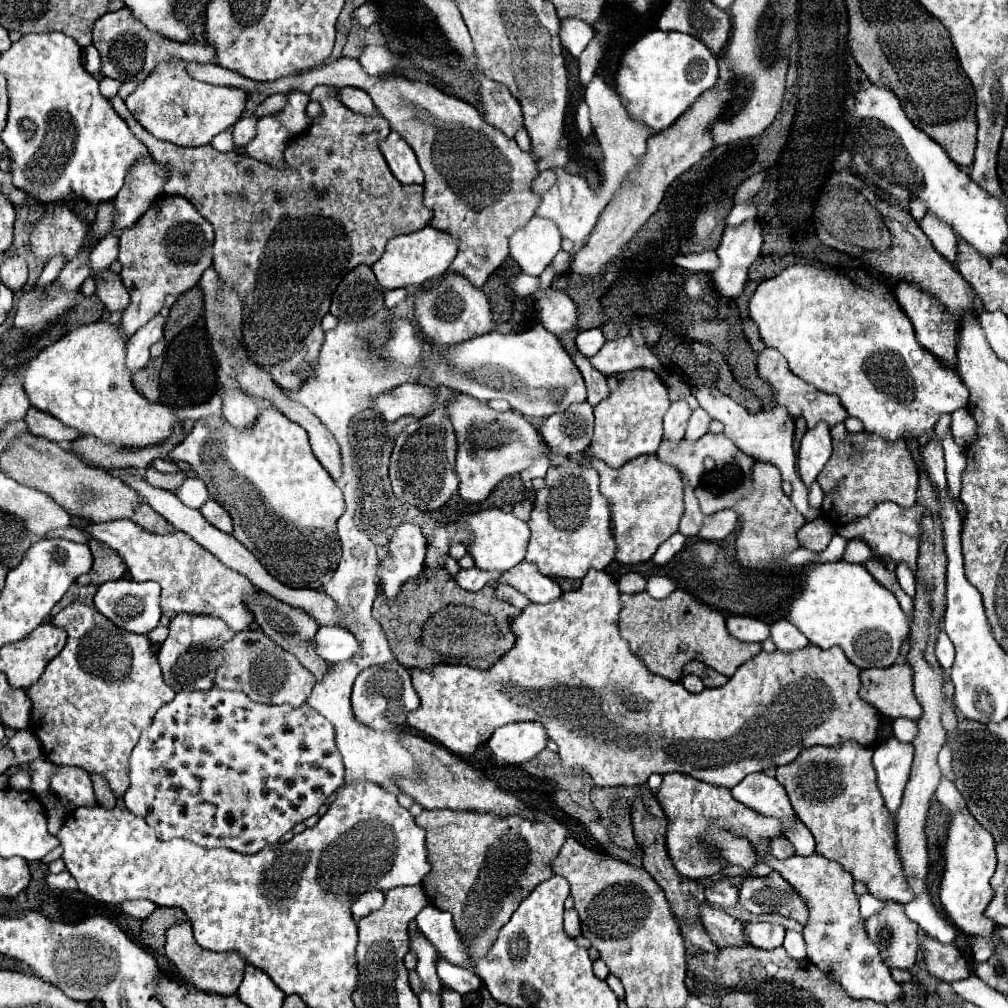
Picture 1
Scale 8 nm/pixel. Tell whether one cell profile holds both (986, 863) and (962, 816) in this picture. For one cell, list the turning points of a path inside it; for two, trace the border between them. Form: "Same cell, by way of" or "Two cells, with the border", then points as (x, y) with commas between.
Same cell, by way of (978, 853), (970, 840), (964, 830)

